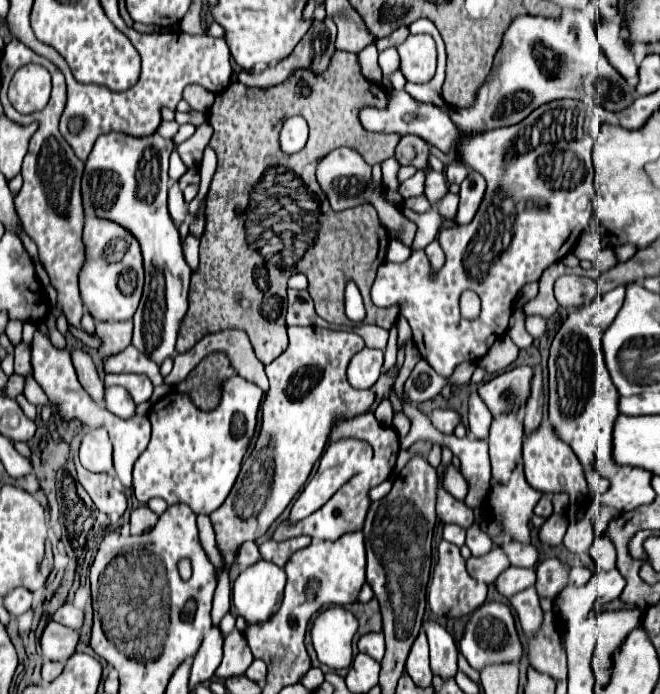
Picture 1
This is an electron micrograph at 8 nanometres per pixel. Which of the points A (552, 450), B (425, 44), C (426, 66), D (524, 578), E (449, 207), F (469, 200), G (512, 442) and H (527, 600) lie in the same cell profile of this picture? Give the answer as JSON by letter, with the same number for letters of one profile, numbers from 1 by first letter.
{"A":1,"B":2,"C":2,"D":3,"E":4,"F":5,"G":6,"H":7}

